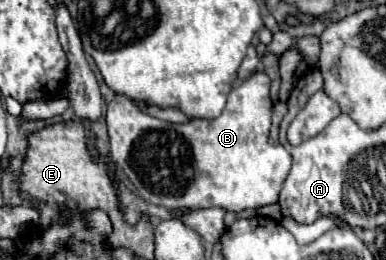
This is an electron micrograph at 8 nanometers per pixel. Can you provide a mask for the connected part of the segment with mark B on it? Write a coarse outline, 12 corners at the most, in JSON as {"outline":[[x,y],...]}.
{"outline":[[271,80],[219,118],[171,124],[117,94],[111,158],[149,204],[277,204],[291,154],[271,146]]}

